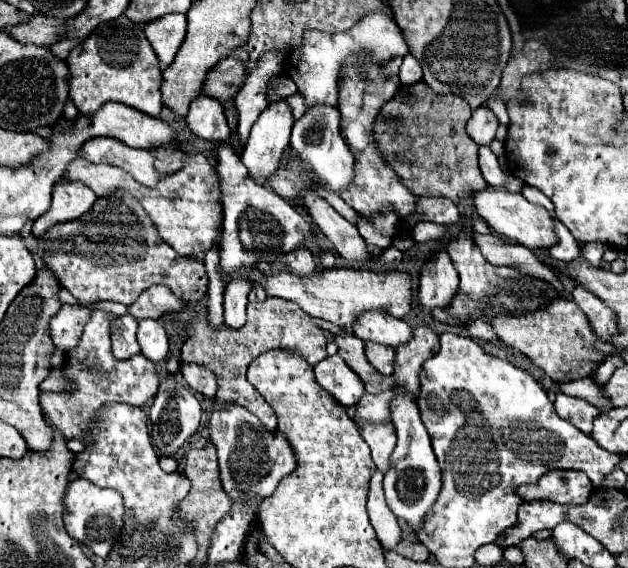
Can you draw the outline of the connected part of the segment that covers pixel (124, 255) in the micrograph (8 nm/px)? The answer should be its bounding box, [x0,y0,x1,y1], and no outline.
[40,190,208,352]

